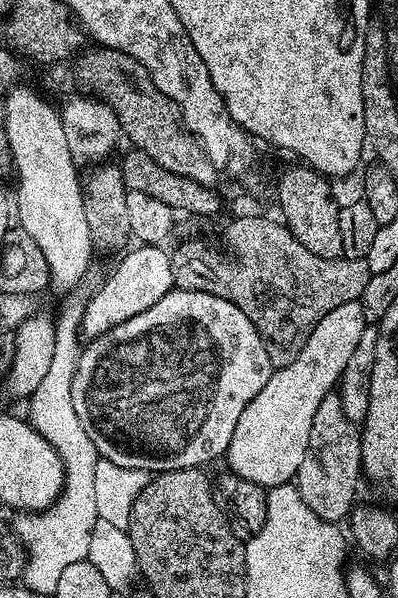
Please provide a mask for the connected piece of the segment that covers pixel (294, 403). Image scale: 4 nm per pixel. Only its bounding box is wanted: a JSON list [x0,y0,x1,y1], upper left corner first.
[224,302,368,489]

